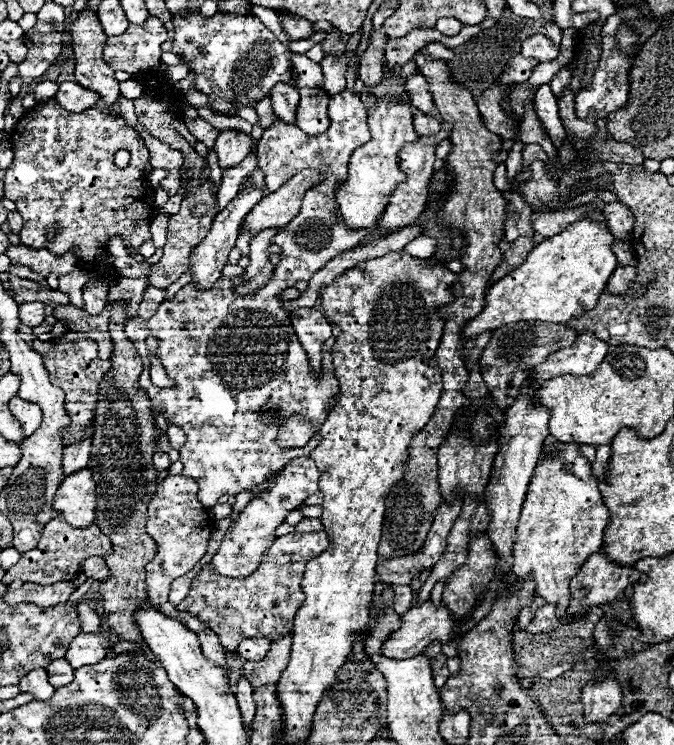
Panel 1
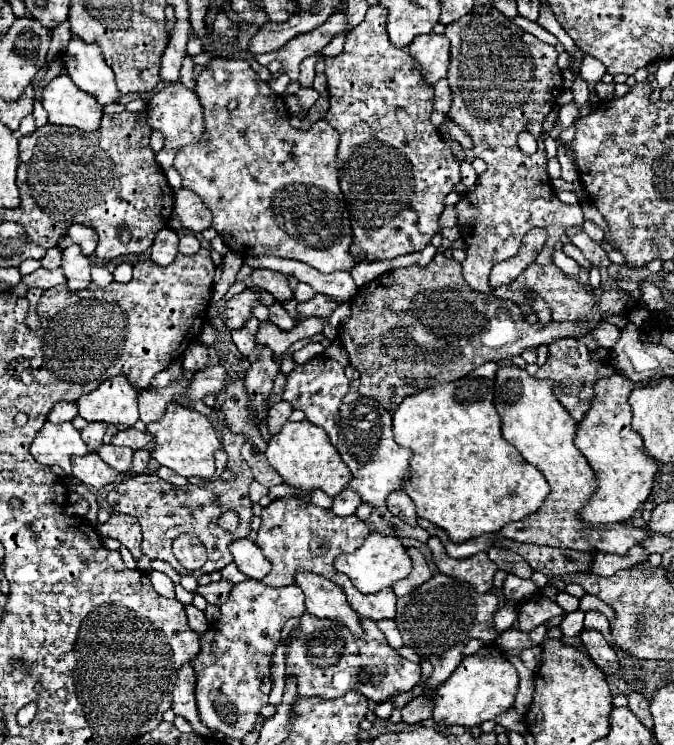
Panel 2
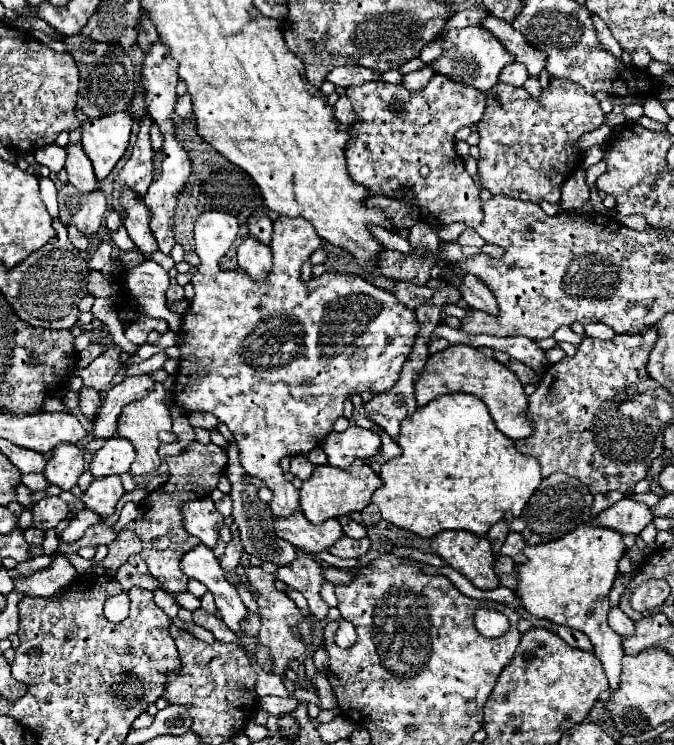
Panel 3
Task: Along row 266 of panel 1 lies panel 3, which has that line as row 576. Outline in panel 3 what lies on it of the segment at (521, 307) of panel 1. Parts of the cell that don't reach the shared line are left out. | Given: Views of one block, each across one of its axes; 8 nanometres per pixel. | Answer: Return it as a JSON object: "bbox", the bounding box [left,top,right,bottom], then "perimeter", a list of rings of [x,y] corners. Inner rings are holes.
{"bbox":[516,524,624,692],"perimeter":[[[590,524],[578,526],[574,532],[554,542],[526,546],[524,556],[528,562],[516,568],[518,586],[516,596],[522,606],[536,618],[550,620],[560,626],[582,630],[594,644],[594,654],[600,658],[610,682],[610,692],[620,682],[620,660],[624,656],[620,636],[610,630],[606,618],[610,610],[608,592],[618,576],[618,560],[624,554],[622,536],[616,530],[592,528]]]}

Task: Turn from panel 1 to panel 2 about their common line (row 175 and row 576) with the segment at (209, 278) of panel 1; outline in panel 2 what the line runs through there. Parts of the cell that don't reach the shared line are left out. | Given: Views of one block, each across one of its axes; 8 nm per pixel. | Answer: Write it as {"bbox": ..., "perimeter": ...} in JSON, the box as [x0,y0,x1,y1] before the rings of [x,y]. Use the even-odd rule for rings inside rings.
{"bbox":[230,538,272,580],"perimeter":[[[248,538],[234,540],[230,544],[230,552],[234,556],[234,562],[236,562],[238,570],[244,572],[246,576],[254,578],[254,580],[262,580],[272,570],[272,564],[262,554],[262,548]]]}

